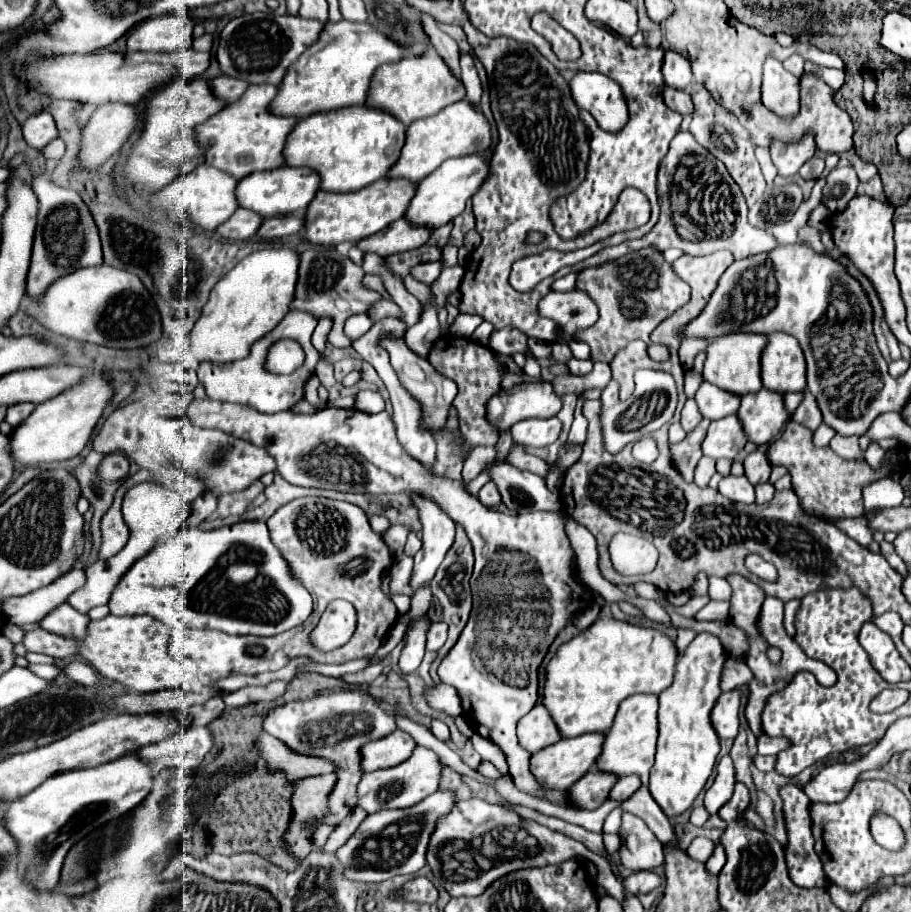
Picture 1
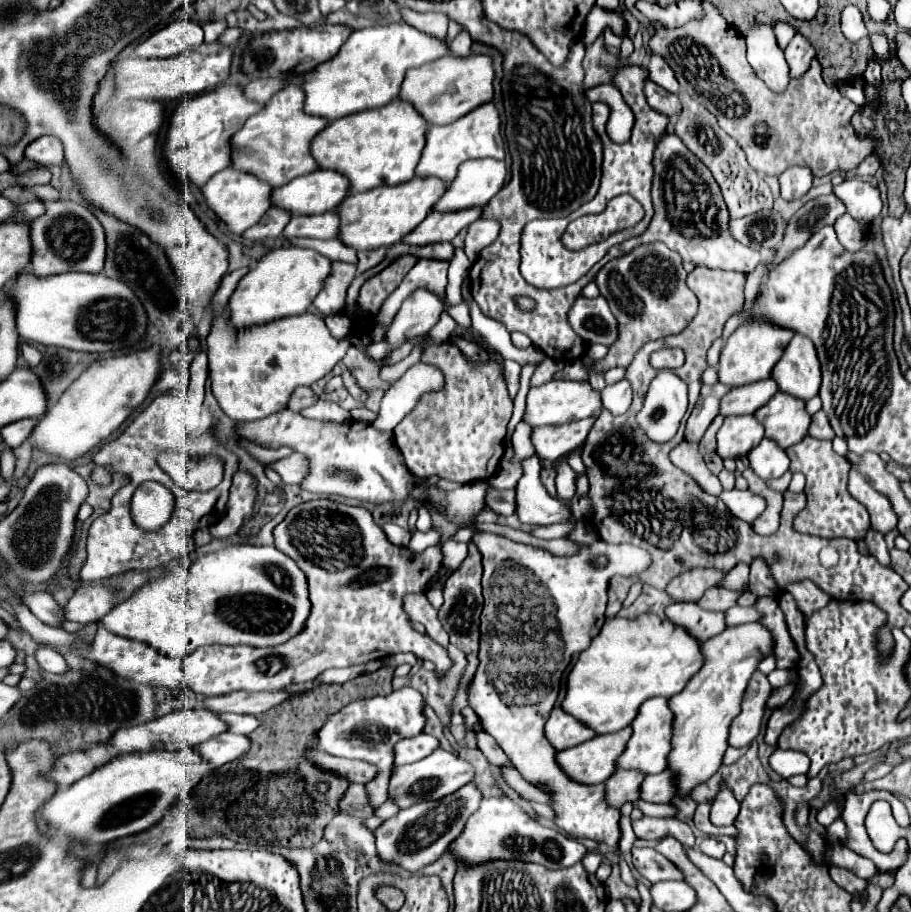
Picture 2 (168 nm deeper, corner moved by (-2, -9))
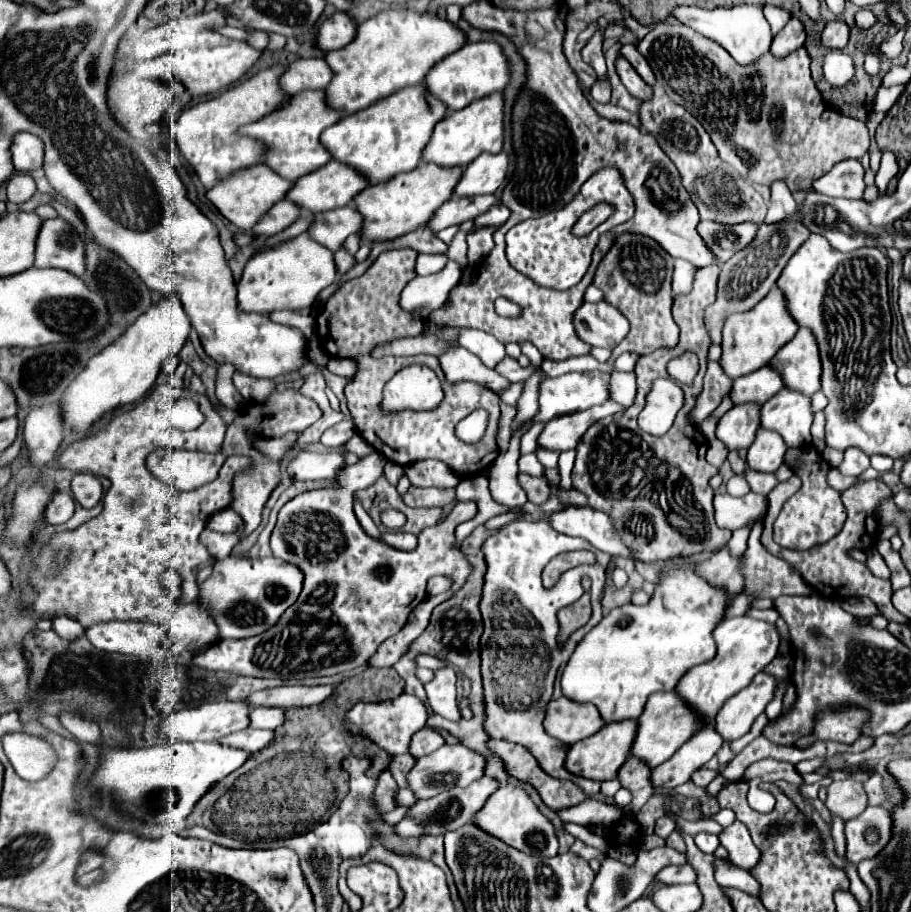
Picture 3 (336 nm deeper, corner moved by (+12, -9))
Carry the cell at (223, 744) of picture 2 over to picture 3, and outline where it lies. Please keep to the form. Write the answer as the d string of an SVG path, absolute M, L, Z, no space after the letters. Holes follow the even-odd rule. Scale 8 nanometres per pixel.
M245 729L235 731L233 735L227 735L225 739L219 739L217 743L225 743L231 747L241 747L247 753L257 753L273 739L273 731L261 731L261 729Z

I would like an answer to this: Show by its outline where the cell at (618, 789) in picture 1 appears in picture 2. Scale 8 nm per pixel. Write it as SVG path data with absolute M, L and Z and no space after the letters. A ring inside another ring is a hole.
M671 769L657 775L647 775L641 787L641 799L651 803L669 803L675 797L675 793L675 775Z

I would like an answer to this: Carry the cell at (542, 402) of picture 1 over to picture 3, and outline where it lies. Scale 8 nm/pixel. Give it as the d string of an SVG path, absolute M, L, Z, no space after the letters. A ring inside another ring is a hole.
M565 373L561 377L547 377L539 387L539 413L533 417L535 423L555 419L559 415L569 415L585 411L593 405L603 405L609 397L609 373Z

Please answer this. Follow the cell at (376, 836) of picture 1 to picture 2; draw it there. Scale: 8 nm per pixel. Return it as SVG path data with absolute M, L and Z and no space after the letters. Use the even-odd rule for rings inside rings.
M469 783L467 787L455 791L455 795L447 795L447 799L421 801L399 811L375 831L379 857L389 863L399 863L407 871L423 869L425 865L433 863L441 853L445 853L449 845L463 833L467 819L479 809L481 801L483 793L475 783Z

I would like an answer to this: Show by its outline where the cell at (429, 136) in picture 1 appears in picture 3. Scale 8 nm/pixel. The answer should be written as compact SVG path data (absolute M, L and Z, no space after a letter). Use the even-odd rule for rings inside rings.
M493 93L489 97L477 99L461 111L453 111L437 127L425 151L421 155L423 163L437 163L439 167L467 167L481 153L499 153L503 147L503 97Z

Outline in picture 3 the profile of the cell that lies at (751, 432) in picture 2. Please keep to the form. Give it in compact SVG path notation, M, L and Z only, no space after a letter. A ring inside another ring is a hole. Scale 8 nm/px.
M755 403L735 405L729 409L717 423L717 439L723 441L729 451L747 449L755 439L755 431L759 429L759 409L761 405Z

